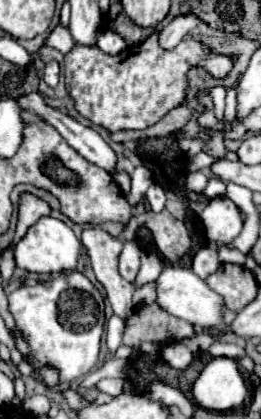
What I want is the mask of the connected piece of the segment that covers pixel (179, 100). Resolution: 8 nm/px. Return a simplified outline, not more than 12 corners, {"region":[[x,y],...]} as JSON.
{"region":[[158,31],[114,57],[74,45],[78,113],[146,129],[186,101],[188,69],[224,79],[234,55]]}

